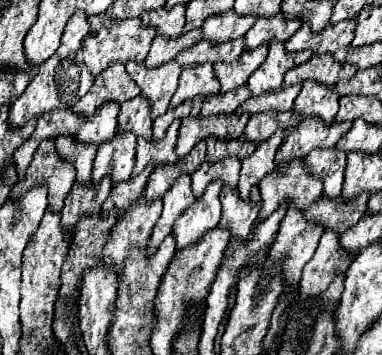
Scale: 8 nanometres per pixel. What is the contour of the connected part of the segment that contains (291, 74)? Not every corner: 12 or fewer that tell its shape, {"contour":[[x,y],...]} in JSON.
{"contour":[[331,53],[313,55],[289,69],[283,85],[317,79],[333,87],[351,79],[357,65],[341,65]]}

